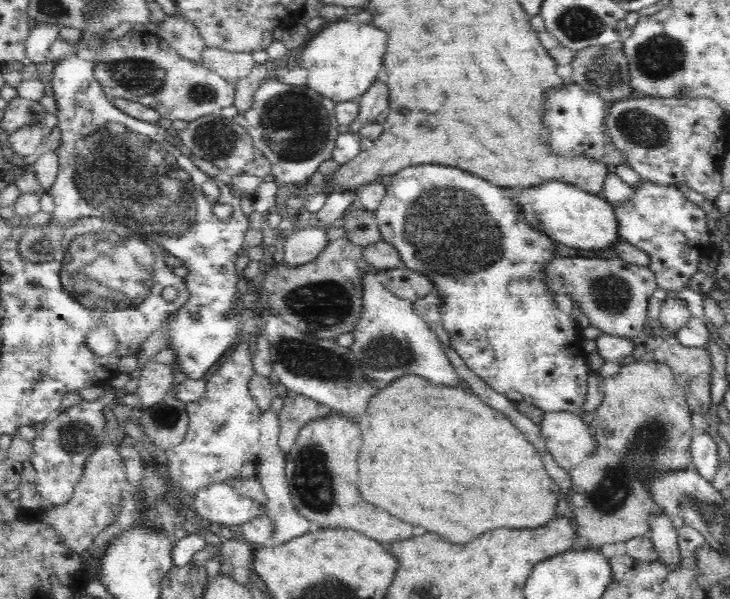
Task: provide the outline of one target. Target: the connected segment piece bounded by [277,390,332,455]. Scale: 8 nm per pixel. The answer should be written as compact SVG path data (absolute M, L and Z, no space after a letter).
M288 390L283 398L283 407L279 412L280 432L277 439L280 450L285 455L288 454L302 428L313 421L324 419L331 412L331 408L322 402Z

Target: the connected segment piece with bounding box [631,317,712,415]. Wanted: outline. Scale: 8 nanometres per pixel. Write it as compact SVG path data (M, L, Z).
M647 317L644 328L632 339L632 356L636 361L650 361L665 364L674 373L676 384L683 390L692 412L708 415L711 409L710 380L712 380L712 360L705 347L687 347L680 344L674 331L665 329L659 320Z

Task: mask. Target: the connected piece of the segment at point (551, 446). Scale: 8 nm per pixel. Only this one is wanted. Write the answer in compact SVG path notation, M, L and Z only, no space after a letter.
M543 411L543 415L544 418L542 418L542 422L540 422L539 426L540 434L545 440L548 452L554 457L557 465L568 471L571 471L578 465L581 465L592 454L592 451L597 445L597 442L592 437L592 430L590 429L590 426L584 424L579 413L568 411Z

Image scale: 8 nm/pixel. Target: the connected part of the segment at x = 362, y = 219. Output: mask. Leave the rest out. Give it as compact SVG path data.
M349 210L344 217L328 227L344 228L346 238L363 247L382 241L375 212L372 211Z

